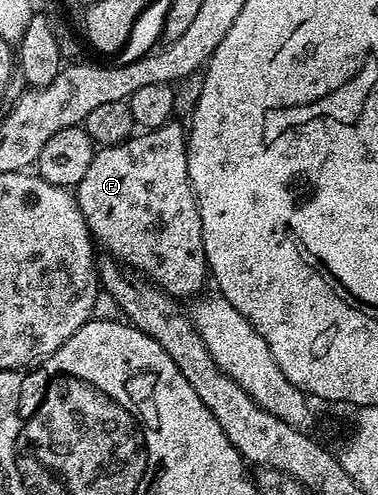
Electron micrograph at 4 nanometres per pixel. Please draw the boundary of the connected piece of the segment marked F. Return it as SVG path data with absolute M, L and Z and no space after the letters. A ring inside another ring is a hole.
M167 123L159 129L139 132L118 145L99 148L88 171L84 171L84 179L80 179L76 186L76 200L86 226L90 228L91 238L101 248L103 245L106 248L103 250L109 256L123 266L131 265L135 274L145 275L158 288L183 299L193 298L199 292L197 289L208 281L208 266L198 201L194 198L194 188L190 185L188 175L188 133L183 126L181 129L174 124Z

